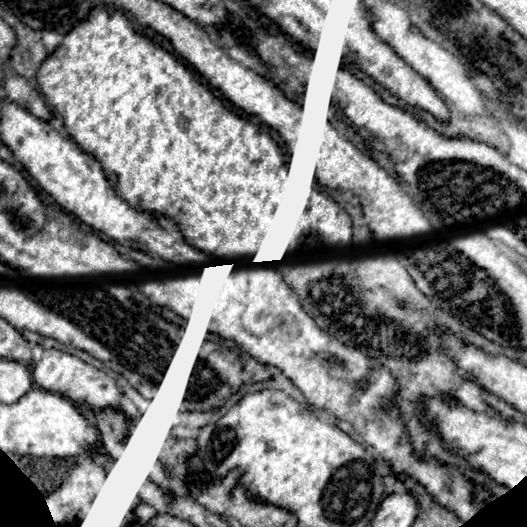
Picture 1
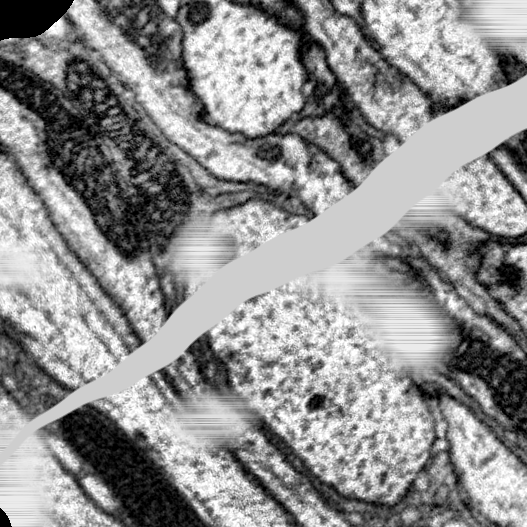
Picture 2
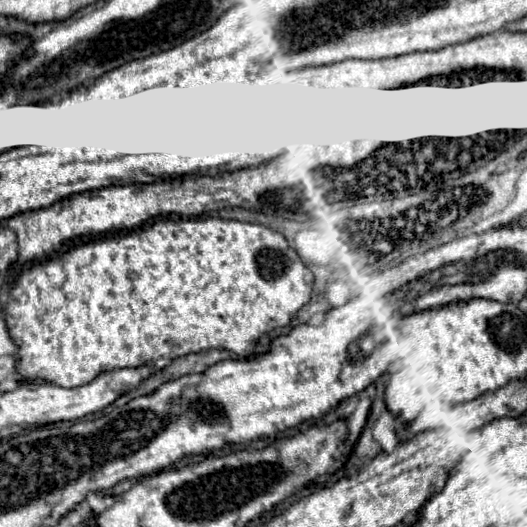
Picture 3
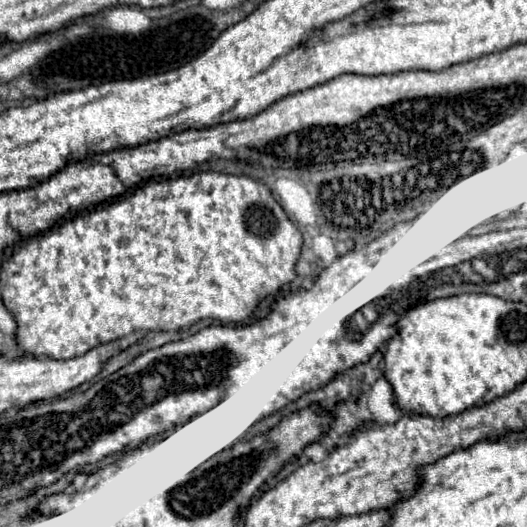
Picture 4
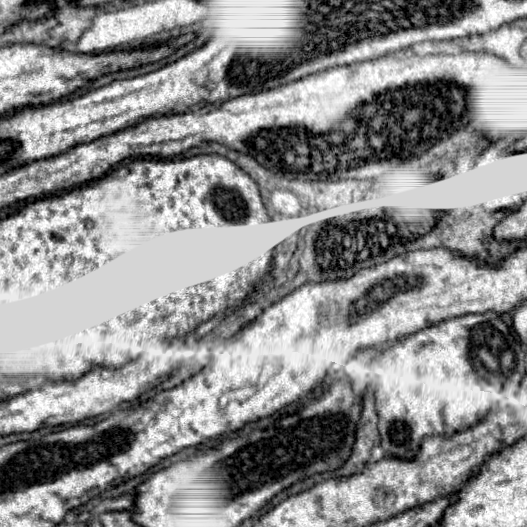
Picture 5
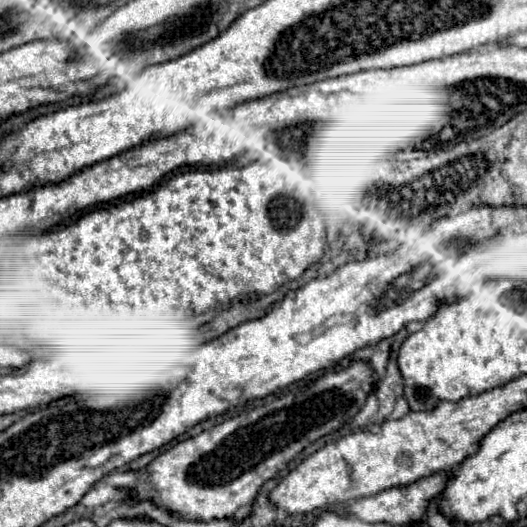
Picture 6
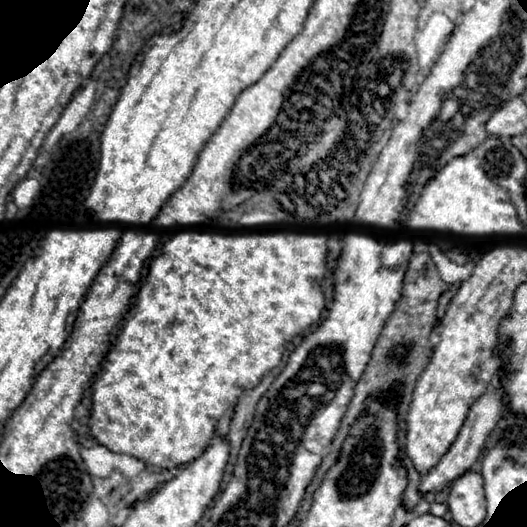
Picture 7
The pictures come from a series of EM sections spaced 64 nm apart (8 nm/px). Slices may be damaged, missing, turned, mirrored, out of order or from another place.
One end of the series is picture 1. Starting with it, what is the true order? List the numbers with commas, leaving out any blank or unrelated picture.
1, 5, 6, 3, 4, 7, 2

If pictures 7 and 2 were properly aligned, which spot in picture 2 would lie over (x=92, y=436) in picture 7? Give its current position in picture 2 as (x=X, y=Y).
(x=386, y=513)

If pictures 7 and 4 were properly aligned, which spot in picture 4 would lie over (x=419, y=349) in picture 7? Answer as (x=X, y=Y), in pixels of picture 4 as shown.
(x=313, y=442)

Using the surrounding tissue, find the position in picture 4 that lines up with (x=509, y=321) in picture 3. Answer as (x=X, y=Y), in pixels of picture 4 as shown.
(x=518, y=321)

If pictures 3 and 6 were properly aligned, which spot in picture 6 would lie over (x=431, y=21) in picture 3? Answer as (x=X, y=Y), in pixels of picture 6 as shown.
(x=447, y=32)

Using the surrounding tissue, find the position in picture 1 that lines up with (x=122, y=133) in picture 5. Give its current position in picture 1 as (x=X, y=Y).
(x=289, y=107)

